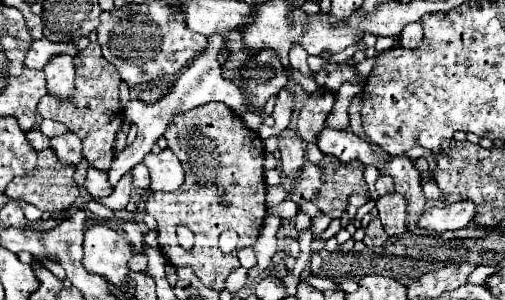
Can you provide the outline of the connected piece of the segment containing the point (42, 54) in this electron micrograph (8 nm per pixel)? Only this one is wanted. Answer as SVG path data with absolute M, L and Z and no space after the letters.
M40 38L40 40L32 42L24 64L26 64L26 68L42 70L54 56L62 56L62 54L68 54L70 58L76 60L78 58L78 48L72 42L70 44L54 44L46 38Z

